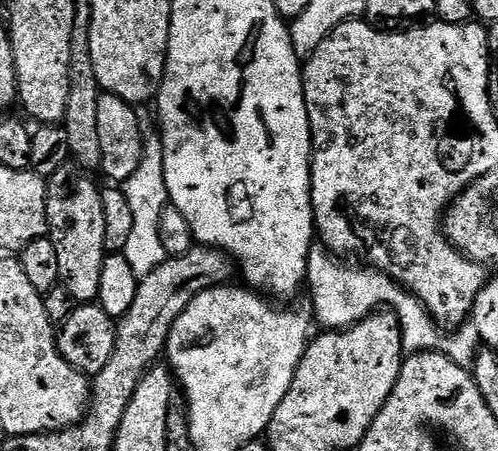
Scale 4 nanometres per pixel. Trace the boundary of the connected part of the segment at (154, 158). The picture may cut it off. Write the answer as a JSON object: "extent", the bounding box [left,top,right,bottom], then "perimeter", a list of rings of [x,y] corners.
{"extent":[121,109,169,280],"perimeter":[[[147,109],[140,110],[139,120],[143,134],[141,166],[137,169],[137,173],[133,173],[133,177],[129,177],[121,184],[125,198],[128,199],[133,212],[133,234],[129,237],[121,254],[125,257],[125,261],[129,261],[133,273],[140,280],[149,273],[153,273],[153,269],[157,269],[157,265],[161,265],[169,258],[169,252],[165,249],[165,245],[161,245],[161,213],[165,213],[169,200],[165,185],[165,149],[163,148],[162,134],[152,112],[150,115]]]}

